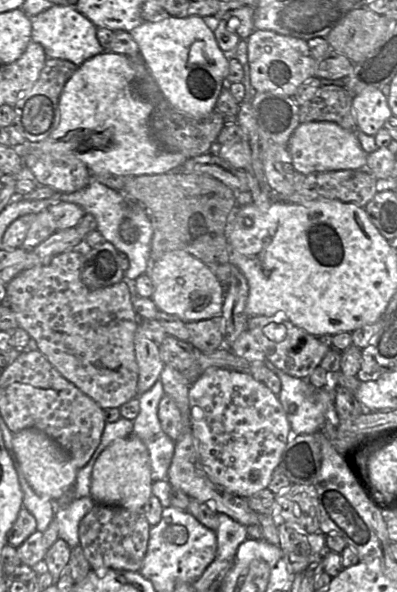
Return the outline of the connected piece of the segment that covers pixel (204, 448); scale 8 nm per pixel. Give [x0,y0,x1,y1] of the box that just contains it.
[188,368,292,498]

